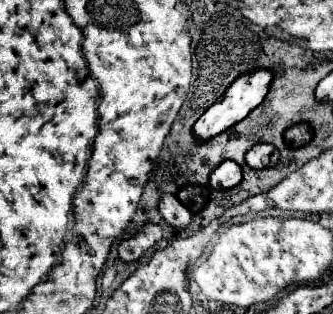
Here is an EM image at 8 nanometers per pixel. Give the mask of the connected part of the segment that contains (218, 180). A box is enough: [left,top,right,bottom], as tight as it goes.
[210,161,242,191]

